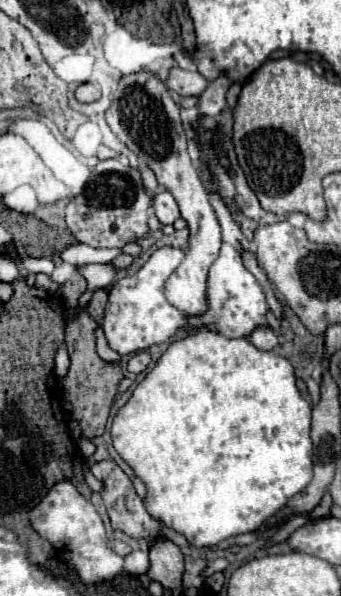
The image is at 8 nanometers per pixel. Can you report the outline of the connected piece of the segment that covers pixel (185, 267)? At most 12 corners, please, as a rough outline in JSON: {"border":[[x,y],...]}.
{"border":[[153,72],[123,76],[111,130],[173,194],[191,238],[167,280],[185,314],[207,308],[221,248],[179,106]]}

